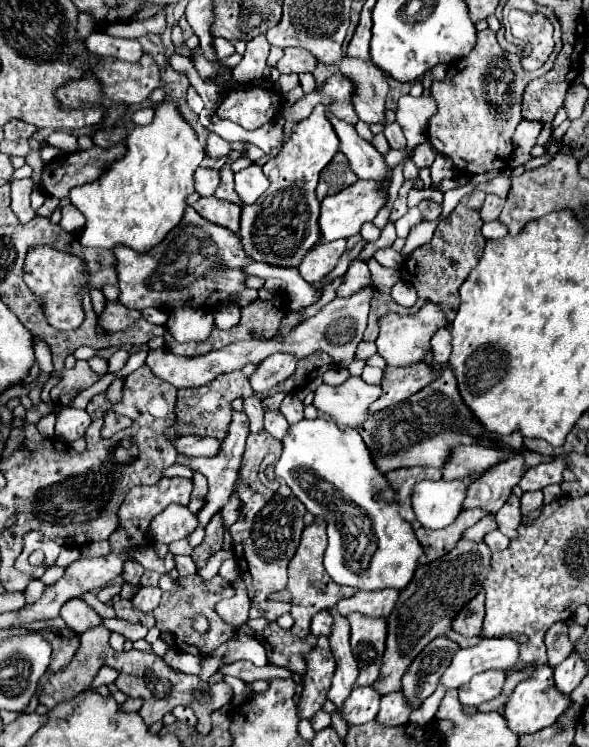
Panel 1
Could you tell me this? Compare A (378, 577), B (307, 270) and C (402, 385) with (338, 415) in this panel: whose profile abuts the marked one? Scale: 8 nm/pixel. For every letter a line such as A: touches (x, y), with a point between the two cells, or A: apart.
A: touches (339, 425)
B: apart
C: touches (374, 400)

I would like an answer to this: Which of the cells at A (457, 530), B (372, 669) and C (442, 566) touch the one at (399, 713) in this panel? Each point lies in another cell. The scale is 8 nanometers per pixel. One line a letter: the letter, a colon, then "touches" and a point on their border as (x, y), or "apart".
A: apart
B: apart
C: touches (390, 692)

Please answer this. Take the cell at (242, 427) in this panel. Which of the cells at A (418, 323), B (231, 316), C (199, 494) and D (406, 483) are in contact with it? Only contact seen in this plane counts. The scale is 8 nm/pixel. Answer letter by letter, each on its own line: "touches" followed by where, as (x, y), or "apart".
A: apart
B: apart
C: touches (207, 489)
D: apart

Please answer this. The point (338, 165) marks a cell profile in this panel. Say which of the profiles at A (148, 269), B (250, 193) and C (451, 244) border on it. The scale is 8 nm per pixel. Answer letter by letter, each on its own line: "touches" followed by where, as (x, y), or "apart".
A: apart
B: apart
C: apart

